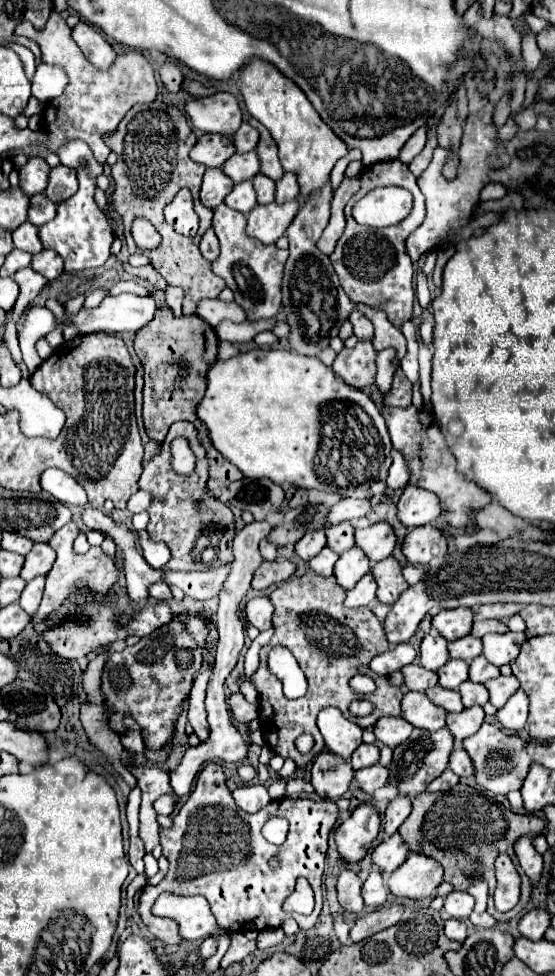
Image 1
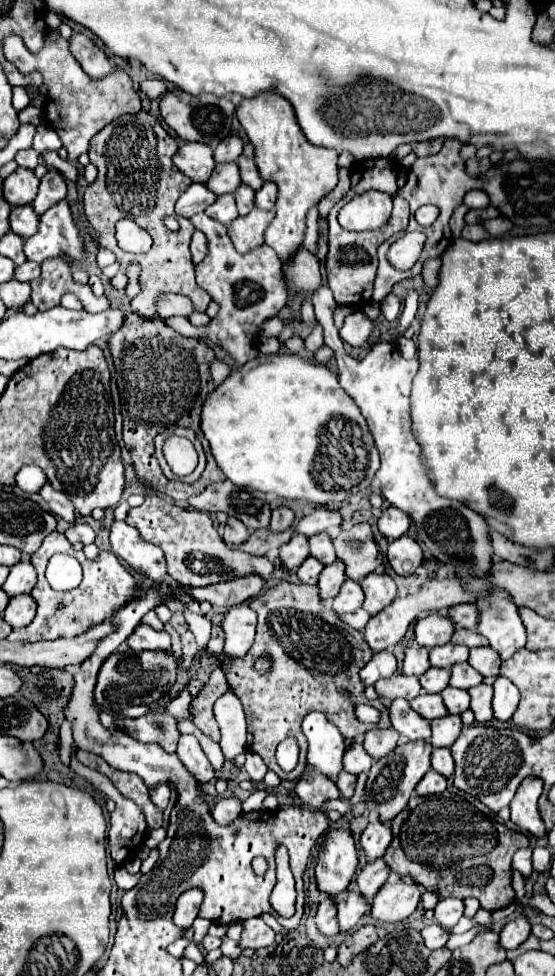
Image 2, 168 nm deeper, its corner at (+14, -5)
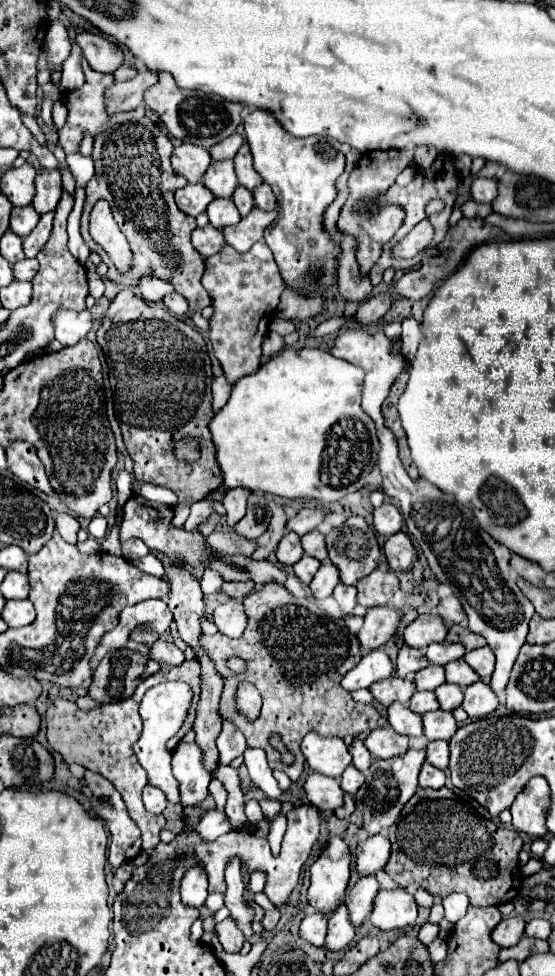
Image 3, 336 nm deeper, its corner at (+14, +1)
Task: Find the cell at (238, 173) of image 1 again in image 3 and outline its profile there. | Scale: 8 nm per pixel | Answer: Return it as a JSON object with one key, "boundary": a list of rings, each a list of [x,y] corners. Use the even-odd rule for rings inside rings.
{"boundary":[[[232,160],[212,162],[204,174],[204,186],[216,198],[230,198],[234,194],[234,188],[238,186],[238,180],[234,176],[234,162]]]}

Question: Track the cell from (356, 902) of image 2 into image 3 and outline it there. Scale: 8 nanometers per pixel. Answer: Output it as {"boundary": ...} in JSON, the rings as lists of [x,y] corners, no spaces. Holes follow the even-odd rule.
{"boundary":[[[344,902],[336,908],[334,916],[328,920],[328,936],[324,946],[328,950],[342,950],[346,948],[352,940],[354,940],[356,932],[354,932],[354,924],[350,922],[348,916],[348,908],[344,906]]]}

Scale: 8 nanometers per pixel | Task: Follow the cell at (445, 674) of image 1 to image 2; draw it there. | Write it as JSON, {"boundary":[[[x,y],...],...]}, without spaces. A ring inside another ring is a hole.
{"boundary":[[[430,668],[428,672],[424,672],[420,676],[420,684],[422,684],[422,688],[426,692],[438,694],[438,692],[442,692],[448,686],[448,678],[450,678],[448,670],[444,670],[444,668]]]}

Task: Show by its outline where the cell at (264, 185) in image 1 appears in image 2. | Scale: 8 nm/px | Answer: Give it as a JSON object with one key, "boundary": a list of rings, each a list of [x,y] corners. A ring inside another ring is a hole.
{"boundary":[[[240,186],[236,192],[234,192],[234,198],[236,198],[236,204],[238,204],[238,212],[240,216],[246,216],[252,208],[254,208],[254,190],[250,190],[250,186]]]}

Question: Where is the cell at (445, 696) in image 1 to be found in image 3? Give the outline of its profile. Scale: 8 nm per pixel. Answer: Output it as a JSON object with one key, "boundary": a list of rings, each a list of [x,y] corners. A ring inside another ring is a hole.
{"boundary":[[[414,692],[414,696],[410,698],[410,710],[416,714],[426,714],[430,710],[424,708],[440,708],[436,694],[434,692]]]}

